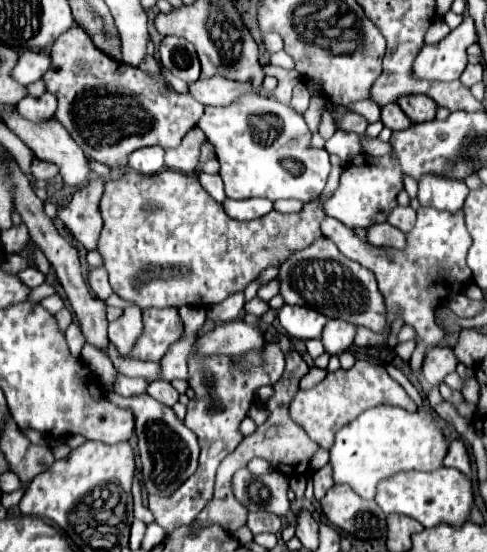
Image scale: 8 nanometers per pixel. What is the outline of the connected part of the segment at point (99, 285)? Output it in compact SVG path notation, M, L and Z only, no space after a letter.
M103 266L89 268L89 272L87 272L87 280L89 280L91 290L93 290L101 300L107 300L107 296L113 292L111 286L109 286L109 280L107 280L107 270L105 270Z

